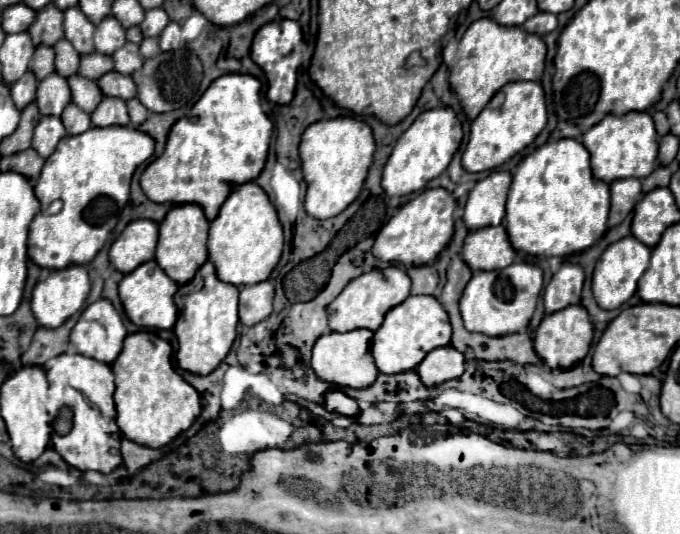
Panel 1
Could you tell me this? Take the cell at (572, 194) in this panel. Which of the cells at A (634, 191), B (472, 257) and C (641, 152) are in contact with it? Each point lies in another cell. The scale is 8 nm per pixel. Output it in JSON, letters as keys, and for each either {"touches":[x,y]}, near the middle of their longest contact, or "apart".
{"A":{"touches":[610,205]},"B":{"touches":[508,238]},"C":{"touches":[590,164]}}

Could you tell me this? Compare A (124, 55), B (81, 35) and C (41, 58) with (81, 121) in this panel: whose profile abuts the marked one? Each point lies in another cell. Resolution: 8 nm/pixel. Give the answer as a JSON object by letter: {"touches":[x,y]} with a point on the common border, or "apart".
{"A":"apart","B":"apart","C":"apart"}

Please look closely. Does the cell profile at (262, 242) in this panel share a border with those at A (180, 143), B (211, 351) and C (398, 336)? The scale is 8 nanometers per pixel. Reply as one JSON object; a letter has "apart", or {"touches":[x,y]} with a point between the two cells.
{"A":{"touches":[228,196]},"B":{"touches":[219,278]},"C":"apart"}

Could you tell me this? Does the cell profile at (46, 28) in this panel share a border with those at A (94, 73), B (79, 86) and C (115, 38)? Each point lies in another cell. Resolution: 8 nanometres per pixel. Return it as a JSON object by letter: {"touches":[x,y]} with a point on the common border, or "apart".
{"A":"apart","B":"apart","C":"apart"}

